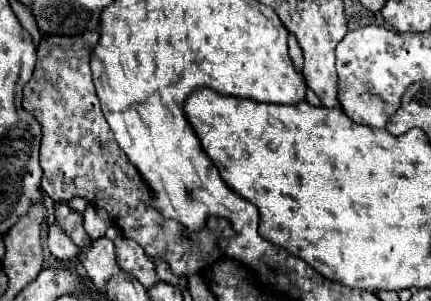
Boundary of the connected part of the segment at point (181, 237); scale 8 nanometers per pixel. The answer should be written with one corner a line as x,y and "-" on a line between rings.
84,32
82,36
42,36
38,62
30,82
24,86
22,100
24,110
42,124
44,132
40,152
40,166
44,170
42,188
54,202
68,202
74,196
82,196
92,206
104,208
126,238
138,242
148,256
164,258
174,274
206,274
210,266
222,258
218,240
222,236
234,236
234,230
226,220
220,220
218,234
218,220
210,216
202,230
186,236
176,220
164,218
152,206
150,186
118,148
100,110
88,64
96,42
98,32

